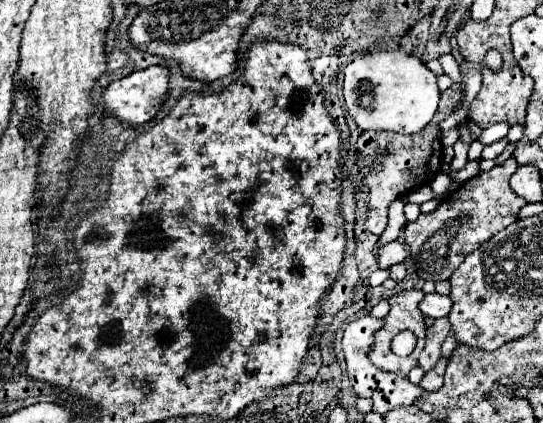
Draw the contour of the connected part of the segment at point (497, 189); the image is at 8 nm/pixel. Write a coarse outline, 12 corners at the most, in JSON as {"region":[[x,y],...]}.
{"region":[[514,157],[406,223],[418,277],[448,279],[518,219]]}

